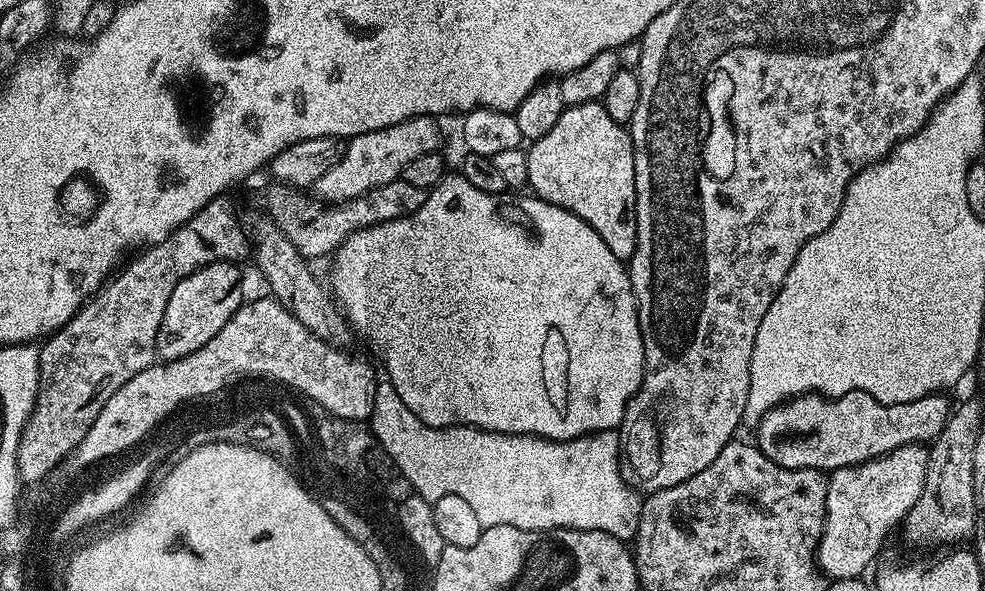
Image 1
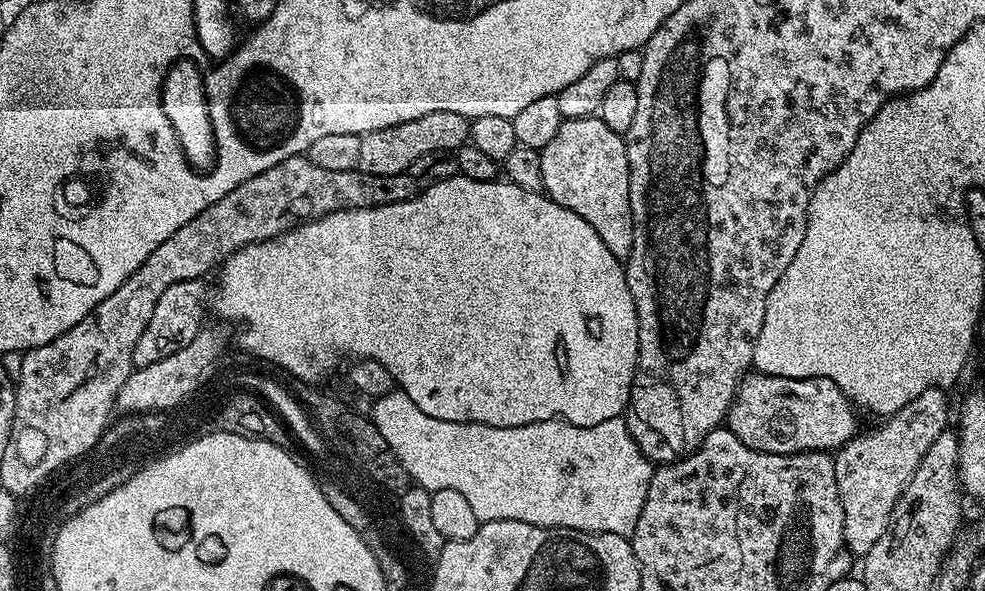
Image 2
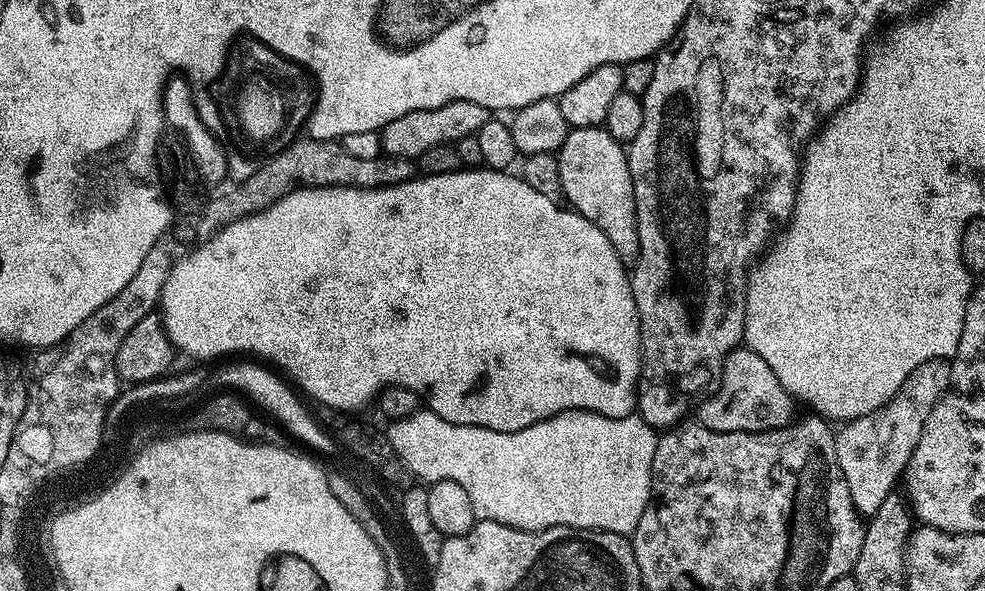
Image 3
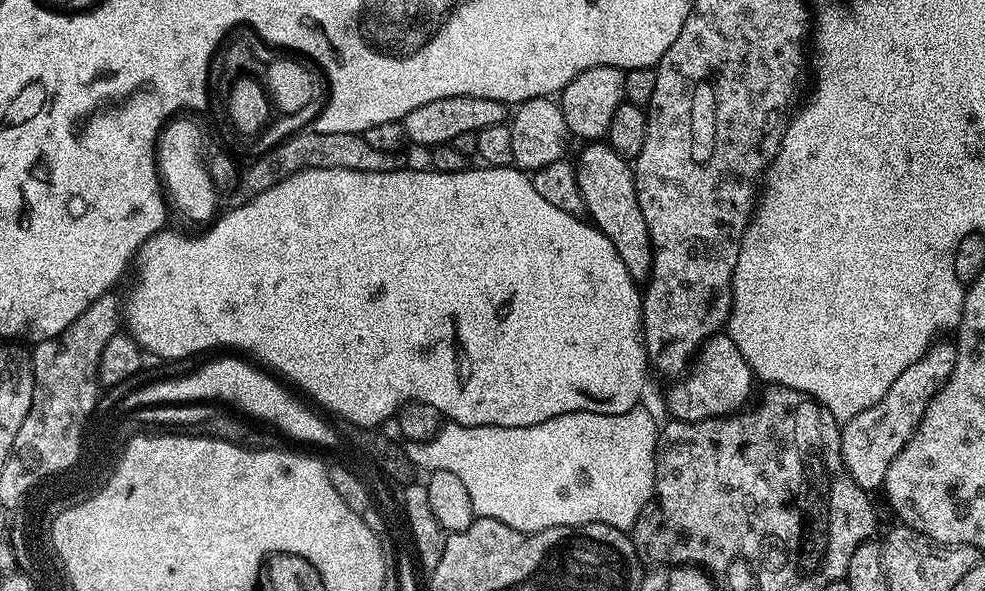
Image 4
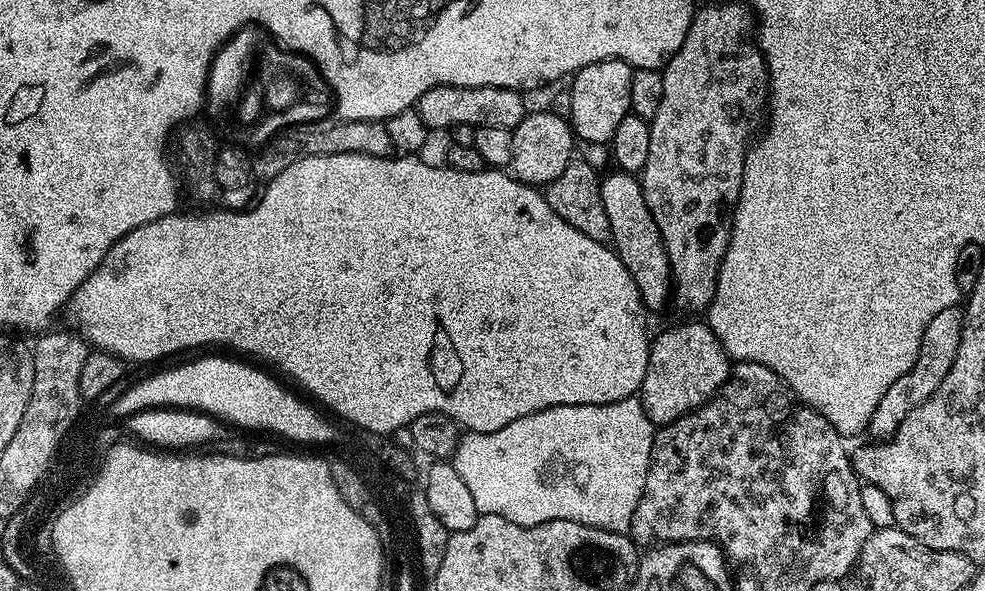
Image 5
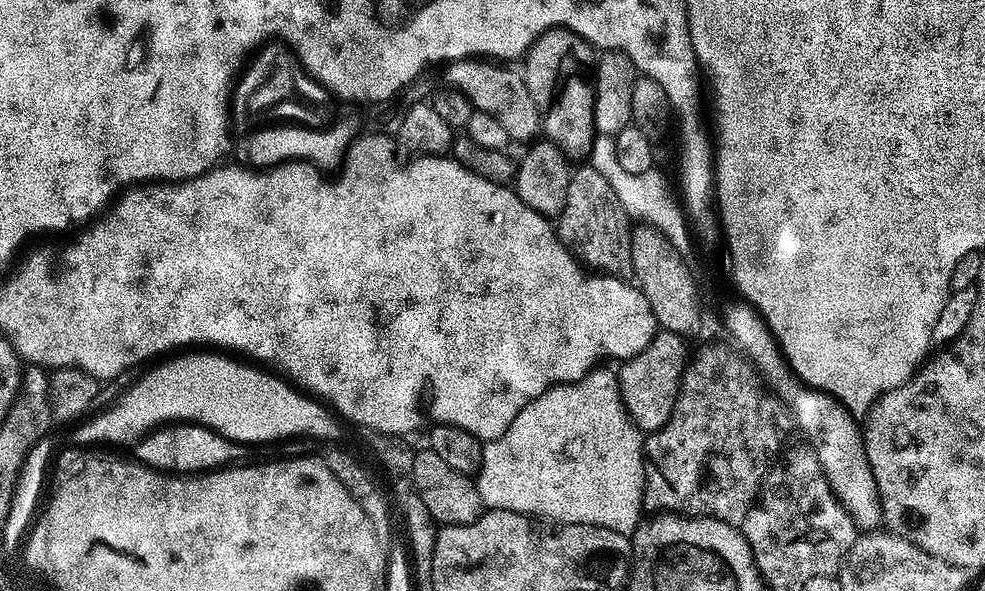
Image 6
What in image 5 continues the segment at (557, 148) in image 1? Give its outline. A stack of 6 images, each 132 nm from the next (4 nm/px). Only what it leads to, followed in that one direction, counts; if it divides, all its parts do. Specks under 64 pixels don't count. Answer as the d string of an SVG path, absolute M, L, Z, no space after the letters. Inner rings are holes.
M612 170L608 177L605 175L601 179L600 193L602 206L606 206L606 218L610 218L611 247L618 254L622 266L630 270L630 278L634 278L634 286L638 286L638 294L645 309L652 314L662 311L672 300L672 271L662 242L662 234L658 234L658 222L654 222L654 214L650 214L646 206L646 198L640 189L639 179L631 172Z

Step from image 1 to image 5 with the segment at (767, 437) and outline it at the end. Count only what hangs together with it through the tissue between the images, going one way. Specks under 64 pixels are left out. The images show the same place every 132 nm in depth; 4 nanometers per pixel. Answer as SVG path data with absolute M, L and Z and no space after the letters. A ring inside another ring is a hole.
M707 323L680 324L655 333L648 345L646 378L638 393L653 425L663 426L682 418L693 408L701 408L728 381L734 367L722 342L708 329Z

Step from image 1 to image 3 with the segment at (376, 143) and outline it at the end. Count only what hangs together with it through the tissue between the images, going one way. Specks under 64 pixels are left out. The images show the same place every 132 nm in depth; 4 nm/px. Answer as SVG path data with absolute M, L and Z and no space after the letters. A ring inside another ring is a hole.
M455 100L446 102L437 108L414 110L410 114L402 114L402 118L394 118L380 132L380 147L384 156L397 156L403 160L415 161L417 156L426 154L430 146L443 144L455 145L456 141L474 136L490 119L490 109L478 106L478 102Z

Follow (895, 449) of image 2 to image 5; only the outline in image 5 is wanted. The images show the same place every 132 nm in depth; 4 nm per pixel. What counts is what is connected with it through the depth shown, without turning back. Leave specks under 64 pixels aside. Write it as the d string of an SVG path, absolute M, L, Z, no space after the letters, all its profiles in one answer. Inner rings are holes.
M957 306L941 310L931 322L926 322L926 334L922 334L922 346L918 350L918 358L914 366L886 394L882 394L882 402L874 410L872 420L866 429L867 435L873 441L879 442L888 439L898 430L902 418L914 410L914 406L922 406L938 386L942 386L942 378L950 374L950 366L954 366L954 358L958 358L958 342L962 342L962 330L964 329L964 308Z

